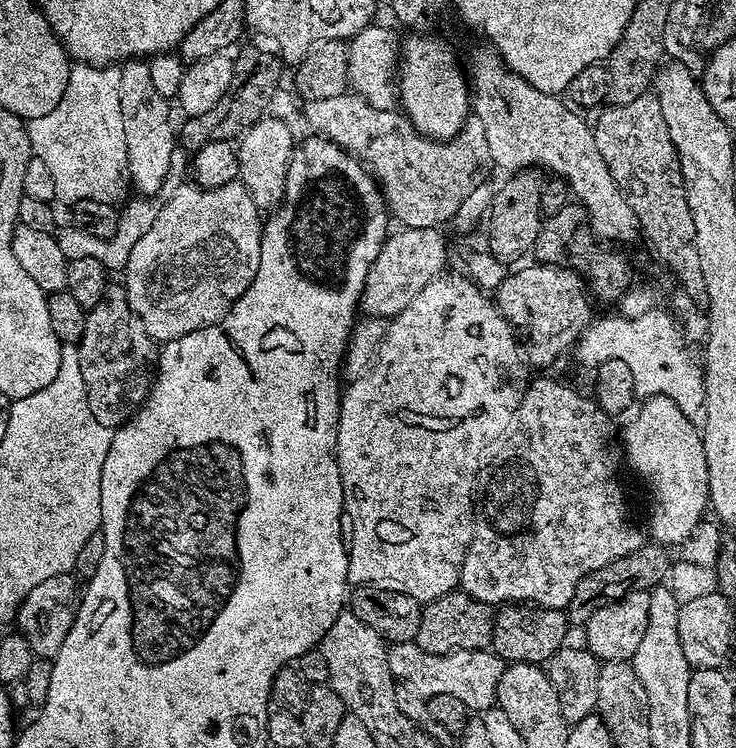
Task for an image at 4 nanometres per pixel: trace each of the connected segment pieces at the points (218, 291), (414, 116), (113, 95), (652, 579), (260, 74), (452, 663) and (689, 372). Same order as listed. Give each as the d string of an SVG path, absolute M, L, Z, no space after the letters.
M239 179L217 188L202 188L195 183L188 182L181 188L174 189L172 197L165 204L161 203L157 207L154 226L150 226L150 230L146 230L146 234L136 236L133 241L132 249L128 252L128 261L124 264L124 281L122 281L124 293L130 302L130 310L134 310L134 314L142 322L142 326L146 326L146 334L150 334L153 342L177 340L186 334L194 334L194 330L202 330L211 324L219 324L221 318L232 309L236 299L242 294L246 294L250 282L254 282L262 254L262 212L256 207L254 198L250 198L246 186L241 184Z
M412 34L402 44L402 55L398 61L398 104L416 131L434 141L449 140L460 133L464 121L470 116L470 84L466 72L456 65L456 56L448 49L444 40L428 34Z
M73 63L68 70L68 81L58 106L42 118L27 121L26 127L32 155L46 162L50 175L54 177L56 200L93 200L103 204L115 205L116 199L124 192L128 180L128 159L126 158L126 133L122 131L122 110L118 107L118 82L120 69L116 66L97 66L94 64Z
M648 542L643 548L634 550L622 558L614 558L614 562L606 562L606 566L602 566L602 570L594 570L590 574L586 574L586 578L582 578L578 582L578 590L574 590L574 598L570 598L568 603L566 611L569 621L573 625L583 626L592 617L594 605L597 602L620 600L631 592L648 592L663 585L669 575L668 552L667 547L655 542Z
M244 48L235 53L236 69L230 82L230 90L222 94L222 102L214 106L214 110L206 110L206 114L187 117L178 128L178 144L188 154L199 151L207 143L219 140L235 141L244 135L244 131L254 122L258 122L269 111L272 99L276 96L276 87L280 84L280 68L282 64L271 51L263 52L260 48Z
M393 644L388 648L388 666L393 681L405 684L421 698L450 694L459 698L472 714L483 714L496 704L500 679L506 664L491 650L458 650L450 654L430 654L417 644Z
M653 310L641 316L613 314L606 320L597 319L576 341L574 353L589 366L604 360L626 362L626 366L630 366L630 374L634 374L637 397L665 396L678 406L678 410L682 410L682 414L689 418L699 417L704 407L704 377L680 337L679 326L660 311Z

